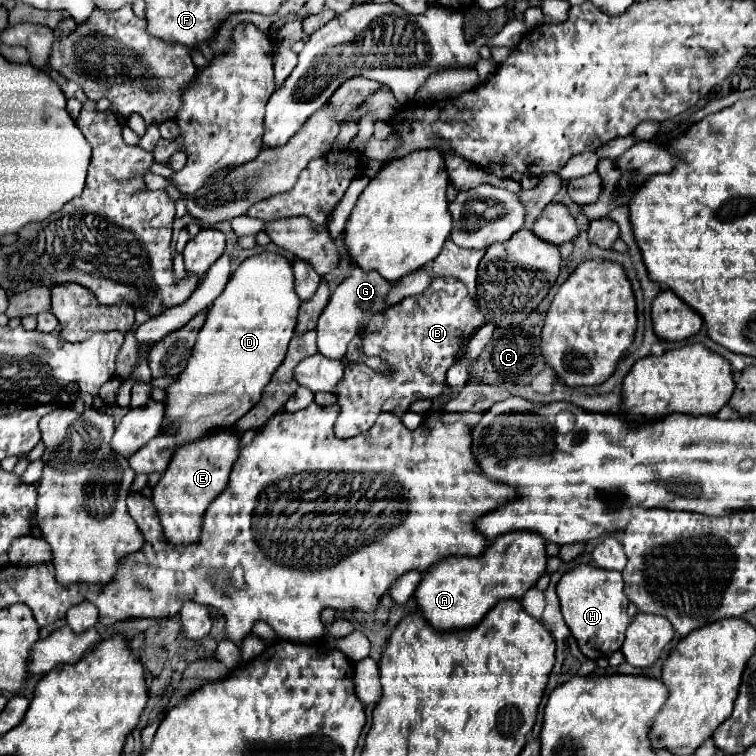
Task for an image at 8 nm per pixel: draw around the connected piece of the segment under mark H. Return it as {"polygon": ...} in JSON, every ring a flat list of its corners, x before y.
{"polygon":[[578,564,562,574,556,592,562,606,562,616,584,656,596,660,598,656,610,656,620,650,624,632,630,624,630,616,626,614,628,596,624,594,624,580,620,572,596,568,592,564]]}

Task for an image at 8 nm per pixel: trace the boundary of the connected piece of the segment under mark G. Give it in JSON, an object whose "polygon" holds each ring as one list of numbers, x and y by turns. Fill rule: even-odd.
{"polygon":[[356,266,352,270,352,274,338,284,338,288,330,296,330,302,326,304,326,308,318,320,316,332,318,332,320,354,324,354,326,358,342,360,352,338,364,332,364,320,374,314,386,312,386,308,388,308,386,296,390,294,392,288,394,288,394,282,388,282,376,270,364,270,364,268]]}

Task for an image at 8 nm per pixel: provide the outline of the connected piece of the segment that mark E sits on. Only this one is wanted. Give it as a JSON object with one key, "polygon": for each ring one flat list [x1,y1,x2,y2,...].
{"polygon":[[234,428,214,430,200,440,192,440,176,448,166,472,152,490,152,502,164,526,168,542,196,542,200,536,202,516,208,504,226,488,230,470,240,452,240,434]]}

